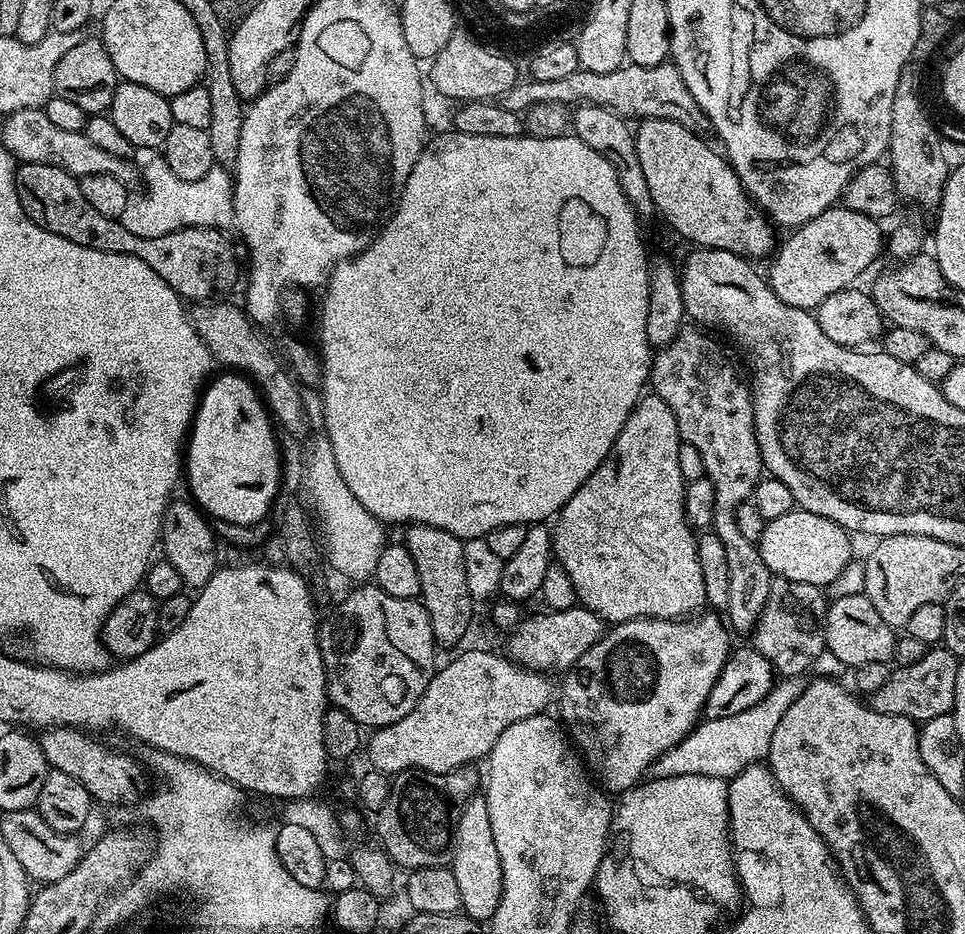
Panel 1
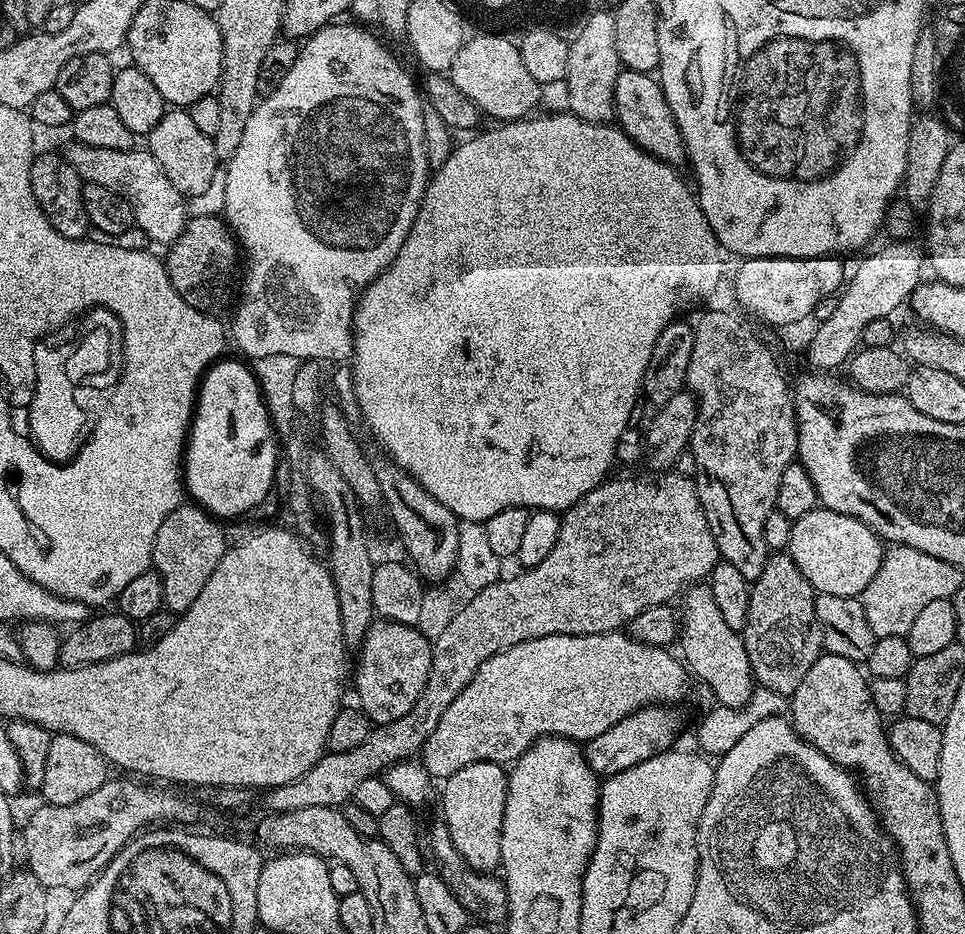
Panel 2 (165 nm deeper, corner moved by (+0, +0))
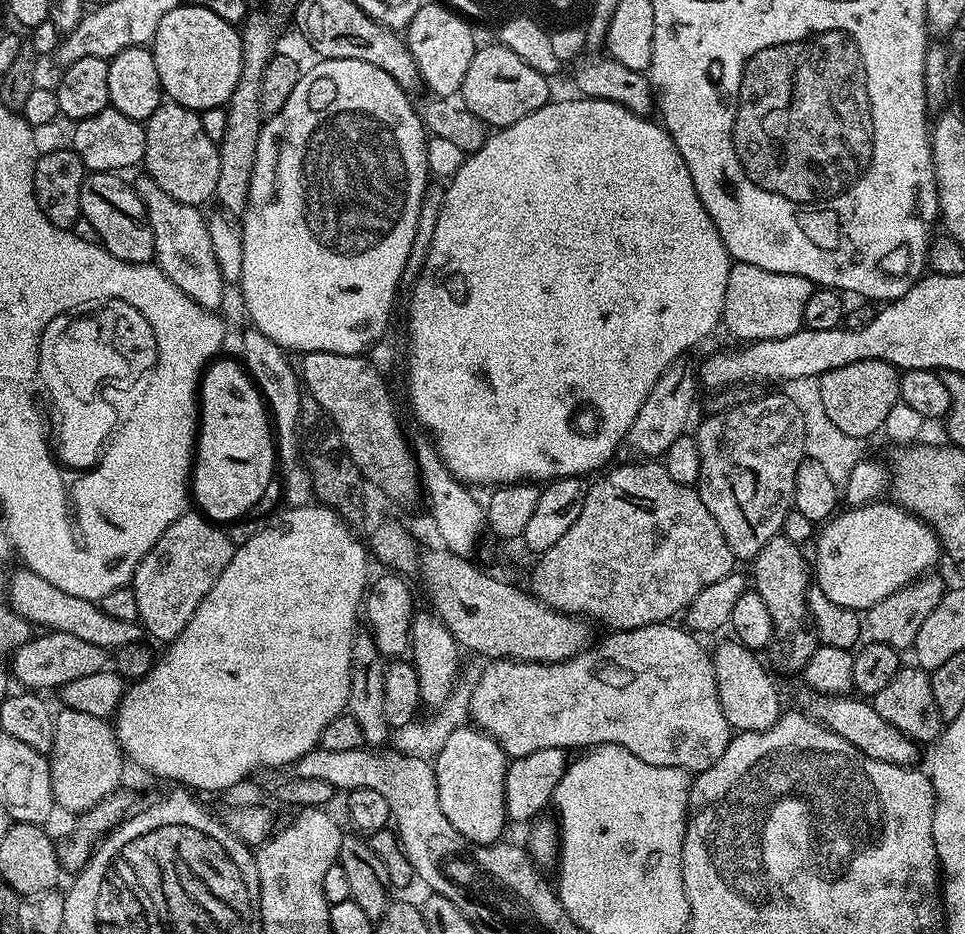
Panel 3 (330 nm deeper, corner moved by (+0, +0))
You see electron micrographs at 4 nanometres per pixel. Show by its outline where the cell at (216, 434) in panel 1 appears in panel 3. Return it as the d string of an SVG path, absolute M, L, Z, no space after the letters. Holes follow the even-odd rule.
M217 359L215 362L207 365L198 389L198 443L194 449L194 471L190 476L190 488L194 493L195 503L196 500L200 503L199 511L207 516L209 520L213 522L224 522L220 520L236 522L251 513L252 507L262 497L262 494L266 491L266 486L270 485L270 482L274 478L275 472L272 471L277 471L278 468L277 445L274 443L274 428L270 423L270 412L266 407L265 398L260 389L253 383L252 377L249 376L248 372L239 363L236 365L232 360L219 360Z

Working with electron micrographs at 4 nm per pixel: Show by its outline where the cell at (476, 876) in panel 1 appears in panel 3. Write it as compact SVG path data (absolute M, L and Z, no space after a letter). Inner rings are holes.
M475 726L456 728L441 752L435 756L436 789L438 790L438 802L442 806L442 814L446 814L450 826L454 826L458 834L466 837L469 844L494 844L503 837L500 835L504 832L504 824L506 825L504 783L509 763L509 757L505 756L498 742Z

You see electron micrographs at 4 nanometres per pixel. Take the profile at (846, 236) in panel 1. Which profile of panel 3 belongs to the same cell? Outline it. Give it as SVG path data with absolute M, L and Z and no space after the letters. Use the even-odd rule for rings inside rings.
M733 263L728 281L726 282L726 298L724 299L723 327L728 327L732 336L737 336L740 342L755 342L757 340L777 340L800 331L804 327L804 311L806 302L810 302L810 294L814 290L812 281L798 274L778 274L770 270L762 270L758 266Z

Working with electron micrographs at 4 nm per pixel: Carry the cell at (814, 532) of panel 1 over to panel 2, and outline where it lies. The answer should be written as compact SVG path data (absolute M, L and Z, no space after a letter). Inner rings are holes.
M817 506L810 510L810 514L802 514L802 518L792 521L792 533L786 552L792 557L792 561L802 570L802 574L810 582L821 596L834 594L835 596L859 597L870 586L870 578L878 574L880 563L884 561L886 548L876 532L863 524L858 518L838 514L834 510Z

